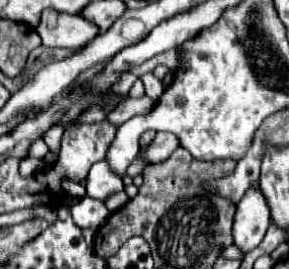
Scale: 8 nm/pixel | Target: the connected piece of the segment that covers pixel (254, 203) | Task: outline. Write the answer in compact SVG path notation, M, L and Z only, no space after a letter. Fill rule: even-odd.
M249 189L237 205L233 221L233 245L237 245L243 253L253 251L263 241L269 225L269 205L263 193Z

